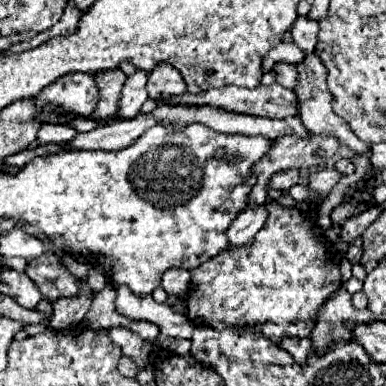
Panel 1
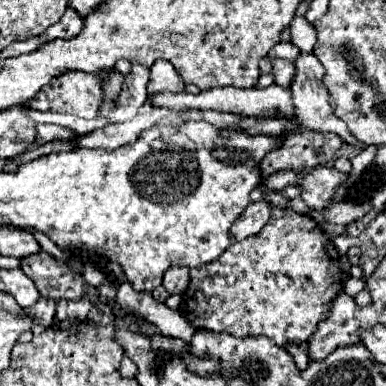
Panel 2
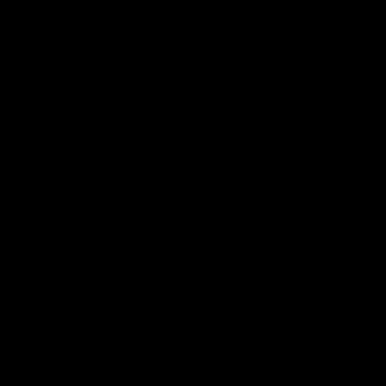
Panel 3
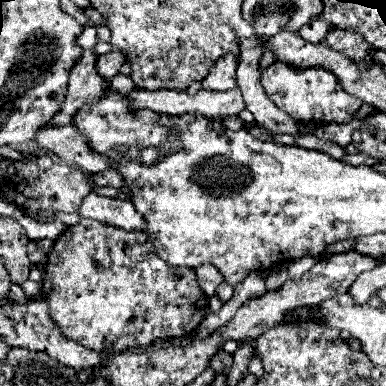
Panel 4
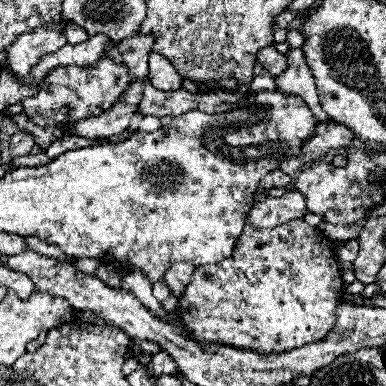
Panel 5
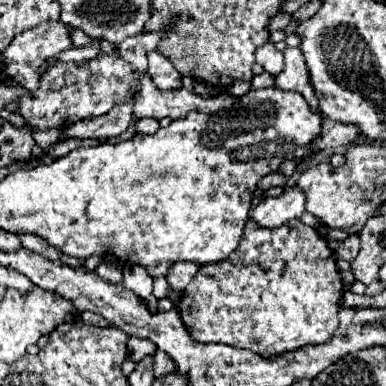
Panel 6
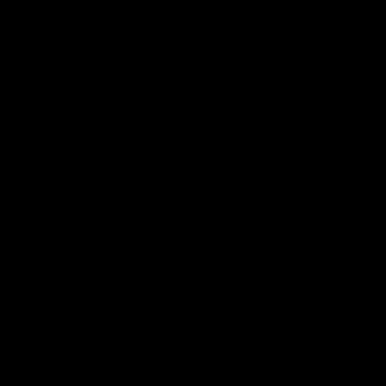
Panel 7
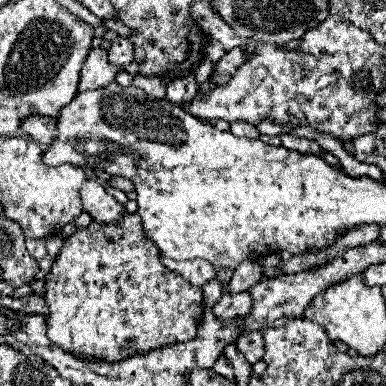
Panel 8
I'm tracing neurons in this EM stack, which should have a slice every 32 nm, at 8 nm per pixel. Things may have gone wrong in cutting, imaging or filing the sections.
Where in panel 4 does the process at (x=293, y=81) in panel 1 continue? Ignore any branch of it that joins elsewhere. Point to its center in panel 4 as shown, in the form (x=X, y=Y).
(x=108, y=65)

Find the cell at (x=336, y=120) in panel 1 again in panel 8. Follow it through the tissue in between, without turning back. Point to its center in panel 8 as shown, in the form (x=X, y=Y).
(x=96, y=72)

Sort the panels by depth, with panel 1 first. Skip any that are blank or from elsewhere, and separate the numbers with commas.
1, 2, 4, 5, 6, 8

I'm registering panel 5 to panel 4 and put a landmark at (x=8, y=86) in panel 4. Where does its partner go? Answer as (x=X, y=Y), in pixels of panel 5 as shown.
(x=377, y=86)

